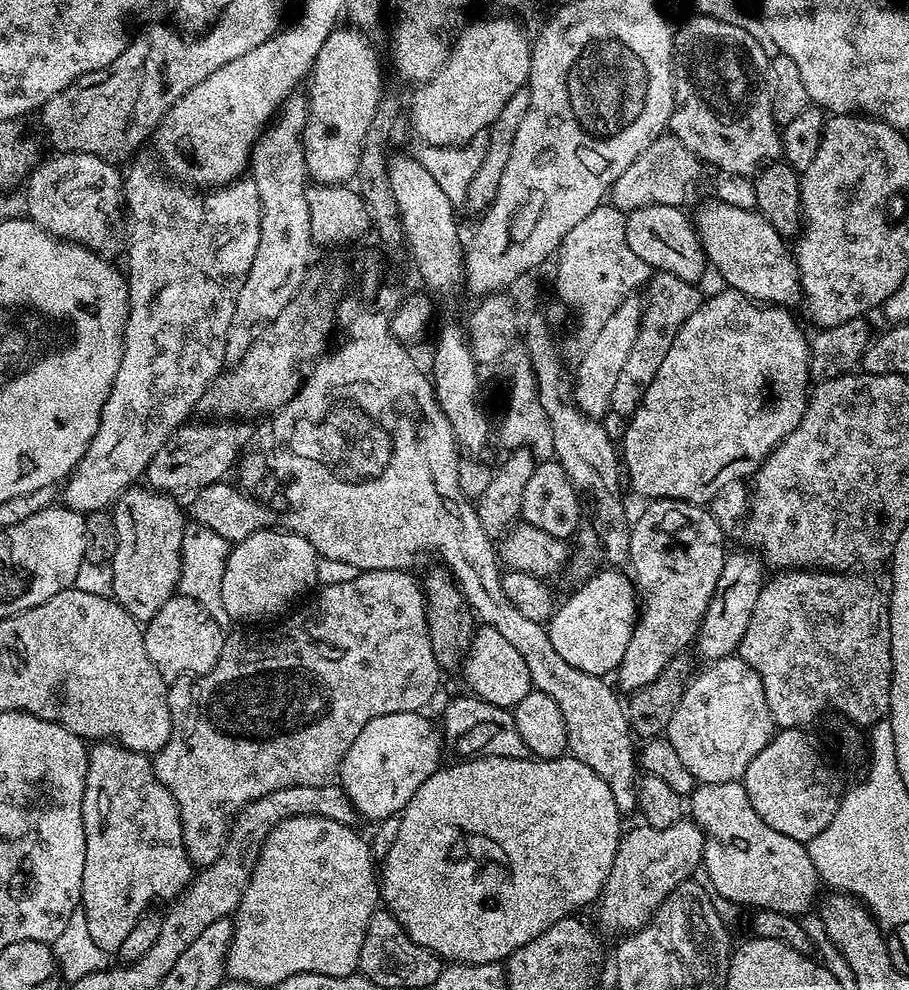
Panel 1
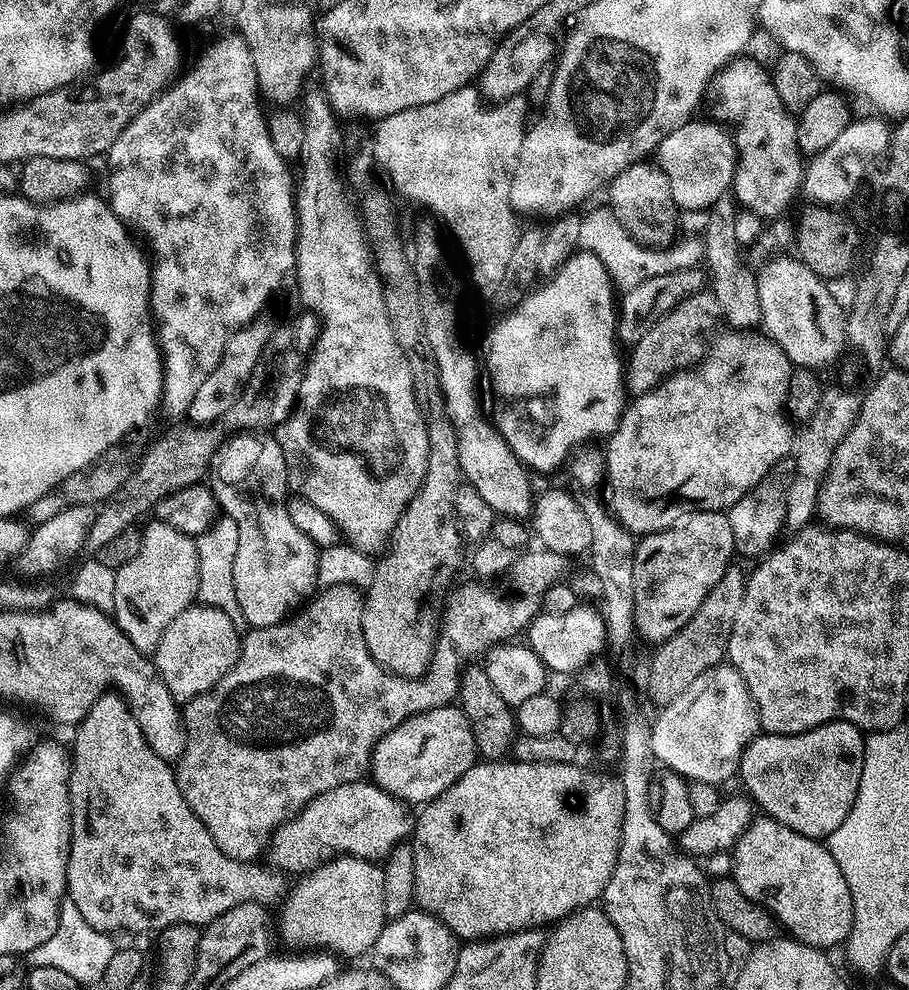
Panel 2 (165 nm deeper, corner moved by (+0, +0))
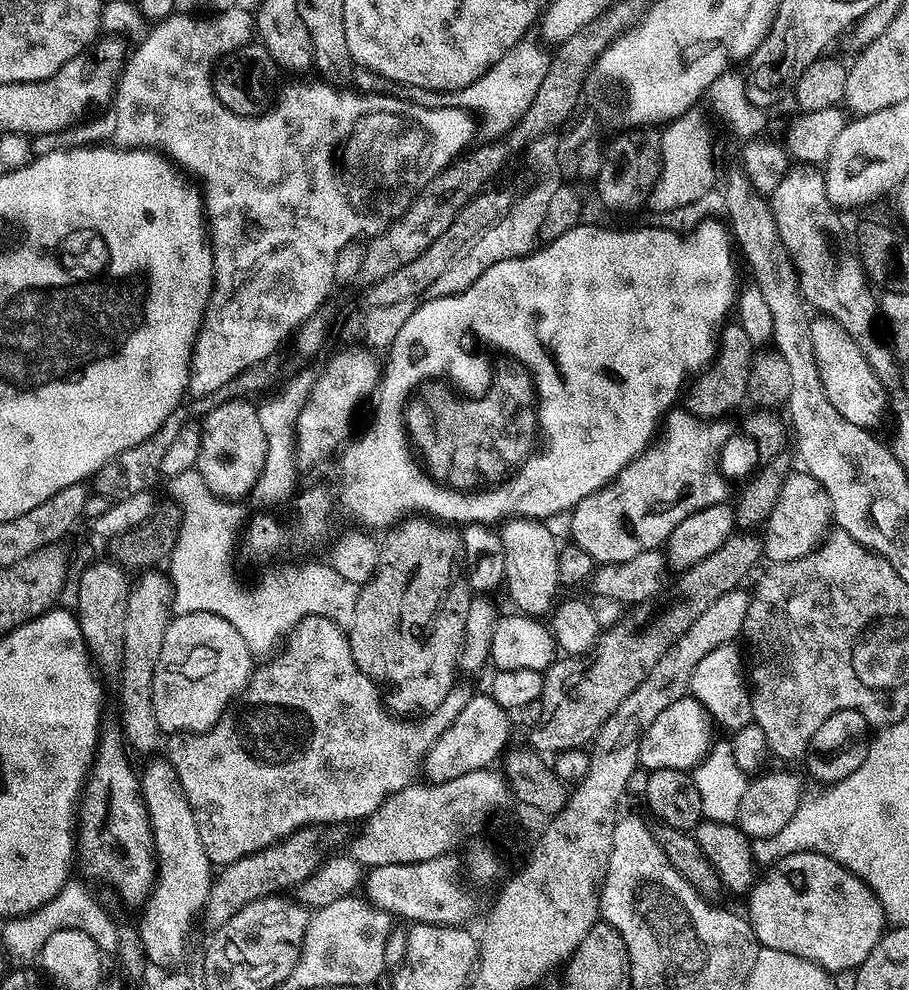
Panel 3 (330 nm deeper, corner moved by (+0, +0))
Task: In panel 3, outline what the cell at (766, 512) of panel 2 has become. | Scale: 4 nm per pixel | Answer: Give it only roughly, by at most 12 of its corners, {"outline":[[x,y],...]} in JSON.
{"outline":[[793,470],[762,528],[765,561],[794,562],[833,523],[830,498]]}

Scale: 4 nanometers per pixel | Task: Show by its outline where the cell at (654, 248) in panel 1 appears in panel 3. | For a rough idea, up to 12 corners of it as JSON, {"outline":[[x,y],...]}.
{"outline":[[660,132],[607,145],[594,187],[616,212],[644,208],[660,177]]}

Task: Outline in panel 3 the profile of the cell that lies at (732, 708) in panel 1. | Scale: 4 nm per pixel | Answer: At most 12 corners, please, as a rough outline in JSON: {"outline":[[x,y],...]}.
{"outline":[[691,695],[666,706],[640,740],[639,767],[691,770],[714,743]]}

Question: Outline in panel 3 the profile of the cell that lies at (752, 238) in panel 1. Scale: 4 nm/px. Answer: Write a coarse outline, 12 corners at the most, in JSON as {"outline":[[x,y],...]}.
{"outline":[[836,320],[812,322],[830,406],[876,430],[890,397]]}

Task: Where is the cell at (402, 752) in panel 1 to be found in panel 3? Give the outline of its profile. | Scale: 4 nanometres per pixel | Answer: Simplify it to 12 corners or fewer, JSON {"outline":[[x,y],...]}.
{"outline":[[491,694],[430,746],[433,784],[495,765],[510,742],[509,713]]}

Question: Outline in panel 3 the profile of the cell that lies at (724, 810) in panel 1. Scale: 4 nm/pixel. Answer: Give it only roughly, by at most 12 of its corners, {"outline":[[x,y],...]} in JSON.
{"outline":[[817,852],[747,893],[761,948],[850,972],[886,931],[878,898]]}

